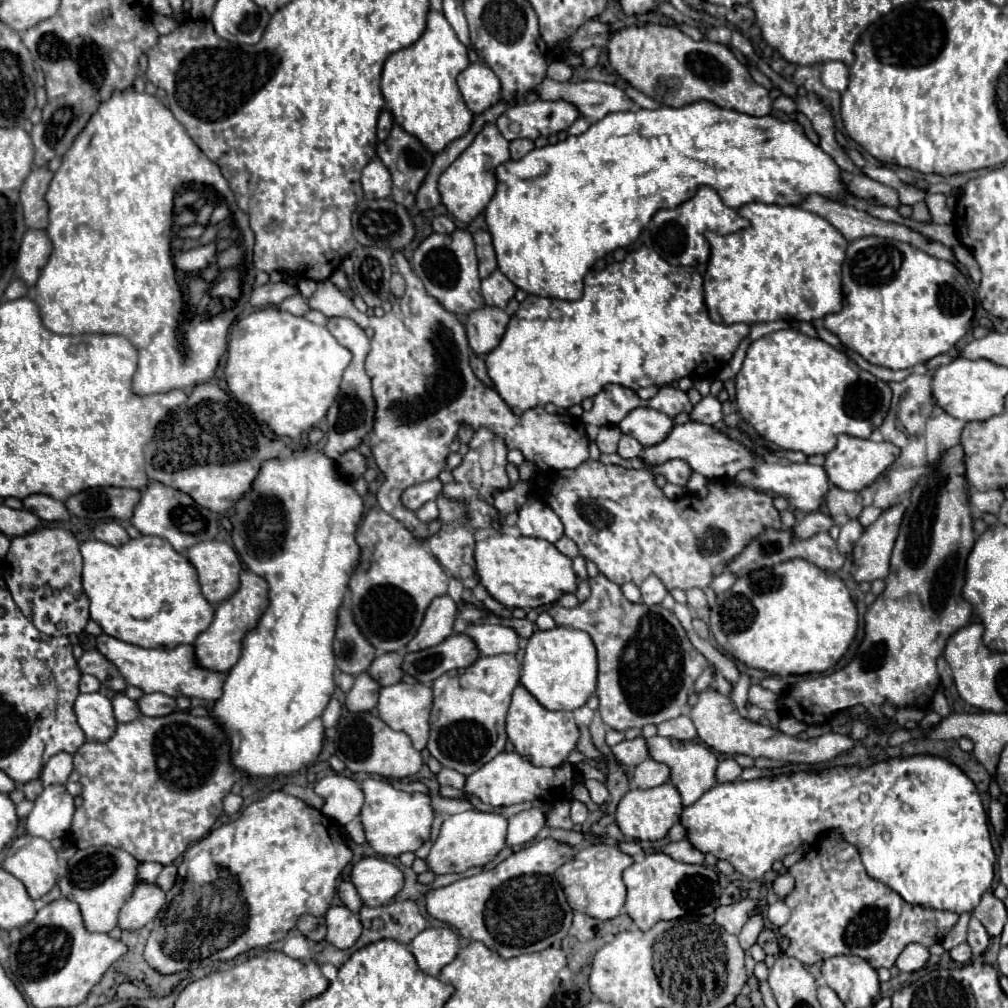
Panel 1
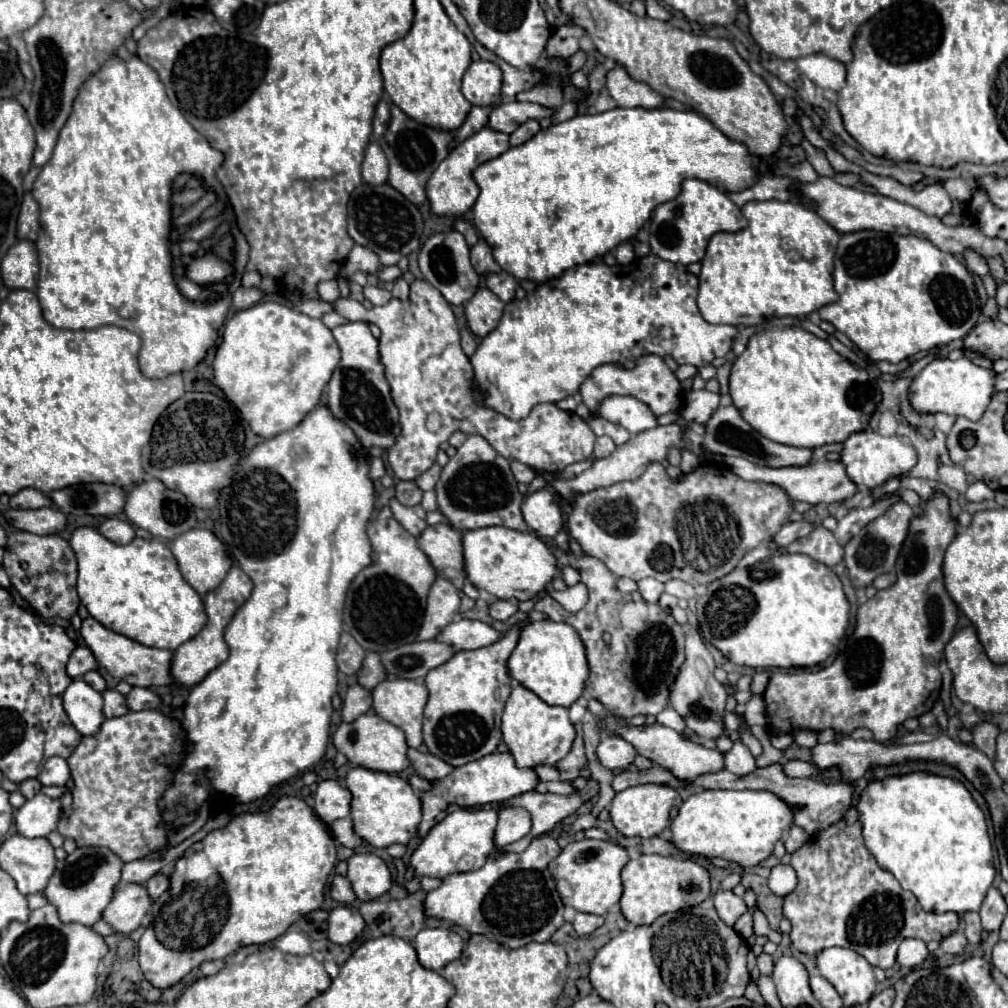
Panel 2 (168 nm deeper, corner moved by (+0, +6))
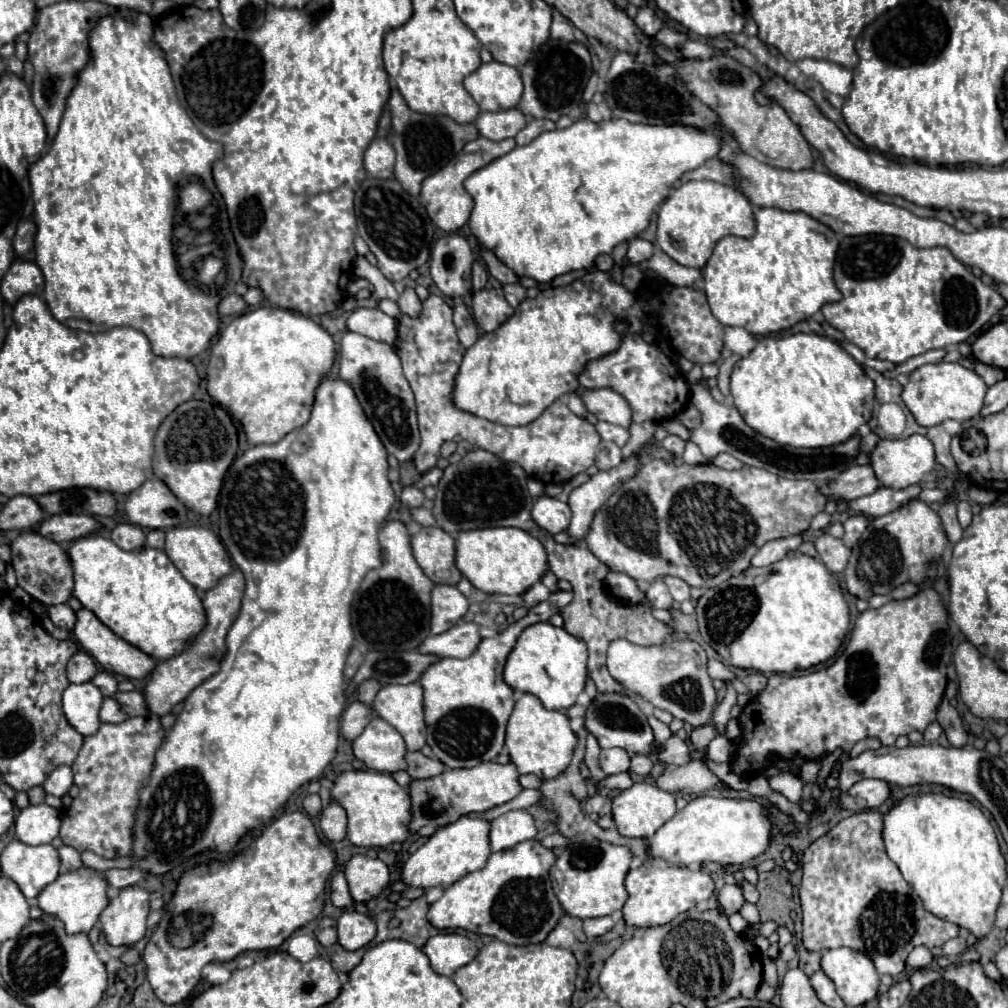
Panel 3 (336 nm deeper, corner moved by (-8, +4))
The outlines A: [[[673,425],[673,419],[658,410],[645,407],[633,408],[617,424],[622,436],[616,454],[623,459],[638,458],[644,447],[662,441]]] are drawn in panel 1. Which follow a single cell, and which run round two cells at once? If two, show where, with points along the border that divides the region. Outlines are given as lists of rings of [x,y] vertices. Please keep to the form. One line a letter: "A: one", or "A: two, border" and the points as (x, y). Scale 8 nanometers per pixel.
A: two, border (622, 434), (632, 435), (644, 446)

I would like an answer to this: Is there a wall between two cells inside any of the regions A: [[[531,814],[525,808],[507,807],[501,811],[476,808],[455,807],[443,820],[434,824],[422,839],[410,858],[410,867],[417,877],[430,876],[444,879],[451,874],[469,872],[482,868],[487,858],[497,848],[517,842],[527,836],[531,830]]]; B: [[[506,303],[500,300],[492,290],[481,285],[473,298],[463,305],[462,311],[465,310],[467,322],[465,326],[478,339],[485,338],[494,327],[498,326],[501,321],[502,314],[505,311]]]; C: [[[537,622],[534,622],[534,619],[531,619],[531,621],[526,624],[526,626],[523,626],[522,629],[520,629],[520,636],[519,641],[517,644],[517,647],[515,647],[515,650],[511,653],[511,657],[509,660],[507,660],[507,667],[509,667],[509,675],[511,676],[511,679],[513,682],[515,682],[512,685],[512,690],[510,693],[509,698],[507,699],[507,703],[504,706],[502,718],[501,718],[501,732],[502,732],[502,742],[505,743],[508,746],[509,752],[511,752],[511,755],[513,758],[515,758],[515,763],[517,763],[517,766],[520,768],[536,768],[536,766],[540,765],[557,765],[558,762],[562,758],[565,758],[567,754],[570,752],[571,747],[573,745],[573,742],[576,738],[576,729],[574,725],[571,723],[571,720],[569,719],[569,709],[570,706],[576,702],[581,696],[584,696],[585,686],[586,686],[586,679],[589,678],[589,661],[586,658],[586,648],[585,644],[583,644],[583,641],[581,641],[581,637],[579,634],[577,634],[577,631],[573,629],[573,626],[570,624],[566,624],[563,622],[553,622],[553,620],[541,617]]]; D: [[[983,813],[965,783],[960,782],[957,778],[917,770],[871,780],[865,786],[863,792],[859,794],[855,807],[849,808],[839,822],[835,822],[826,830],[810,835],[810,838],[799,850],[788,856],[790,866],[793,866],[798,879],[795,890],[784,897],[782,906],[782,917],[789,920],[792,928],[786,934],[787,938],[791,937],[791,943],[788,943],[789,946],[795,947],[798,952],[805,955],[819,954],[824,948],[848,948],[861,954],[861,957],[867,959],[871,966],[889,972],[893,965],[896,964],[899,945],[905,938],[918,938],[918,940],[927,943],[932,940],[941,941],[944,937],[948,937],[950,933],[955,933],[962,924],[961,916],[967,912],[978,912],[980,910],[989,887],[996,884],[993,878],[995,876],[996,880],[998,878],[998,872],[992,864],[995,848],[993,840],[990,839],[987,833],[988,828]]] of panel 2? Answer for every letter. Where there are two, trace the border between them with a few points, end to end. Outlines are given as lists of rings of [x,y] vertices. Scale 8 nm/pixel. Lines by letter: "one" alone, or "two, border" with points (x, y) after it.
A: two, border (498, 811), (496, 827), (493, 831), (493, 840), (496, 848)
B: one
C: two, border (515, 683), (521, 683), (547, 703), (562, 705), (567, 709)
D: two, border (855, 807), (863, 843), (876, 863), (886, 869), (927, 911), (954, 911), (960, 916)

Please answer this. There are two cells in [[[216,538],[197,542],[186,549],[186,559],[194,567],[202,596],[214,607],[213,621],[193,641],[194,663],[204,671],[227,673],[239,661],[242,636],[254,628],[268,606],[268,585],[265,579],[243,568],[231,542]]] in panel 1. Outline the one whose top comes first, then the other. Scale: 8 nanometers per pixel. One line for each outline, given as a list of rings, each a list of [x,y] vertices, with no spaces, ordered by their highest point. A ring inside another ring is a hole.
[[[216,538],[197,542],[186,549],[186,559],[194,567],[202,596],[216,607],[220,601],[238,588],[238,576],[243,569],[242,561],[231,542],[219,542]]]
[[[243,568],[238,576],[238,588],[234,593],[214,607],[213,621],[193,641],[194,663],[204,671],[227,673],[239,661],[242,650],[242,636],[254,628],[268,606],[268,585],[265,579]]]

